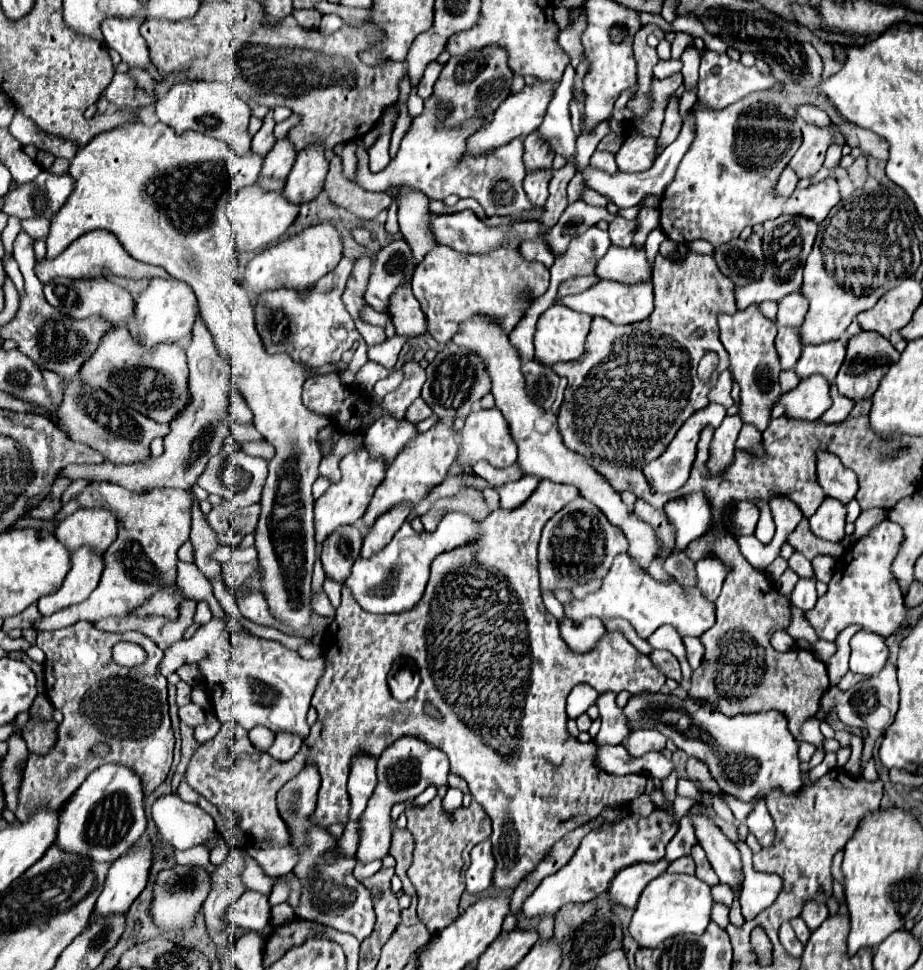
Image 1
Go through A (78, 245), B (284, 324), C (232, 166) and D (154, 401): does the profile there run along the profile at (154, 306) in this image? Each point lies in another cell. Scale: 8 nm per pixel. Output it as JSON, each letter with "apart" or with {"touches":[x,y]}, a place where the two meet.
{"A":{"touches":[159,276]},"B":"apart","C":{"touches":[191,289]},"D":{"touches":[142,342]}}

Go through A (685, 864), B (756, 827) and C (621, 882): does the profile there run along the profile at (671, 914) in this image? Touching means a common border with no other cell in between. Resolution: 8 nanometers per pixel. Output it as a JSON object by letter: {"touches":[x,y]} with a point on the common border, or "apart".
{"A":{"touches":[680,873]},"B":"apart","C":{"touches":[645,887]}}

